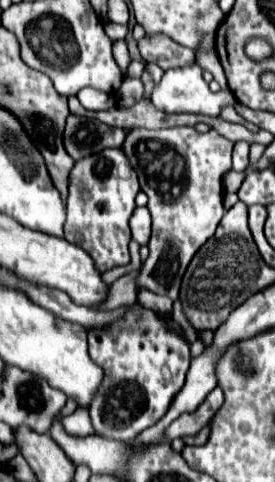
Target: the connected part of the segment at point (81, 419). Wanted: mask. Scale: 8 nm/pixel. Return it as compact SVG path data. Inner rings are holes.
M81 406L71 416L65 416L63 418L63 426L73 436L89 436L89 434L93 434L93 428L91 428L91 420L87 416L87 410L83 410Z

